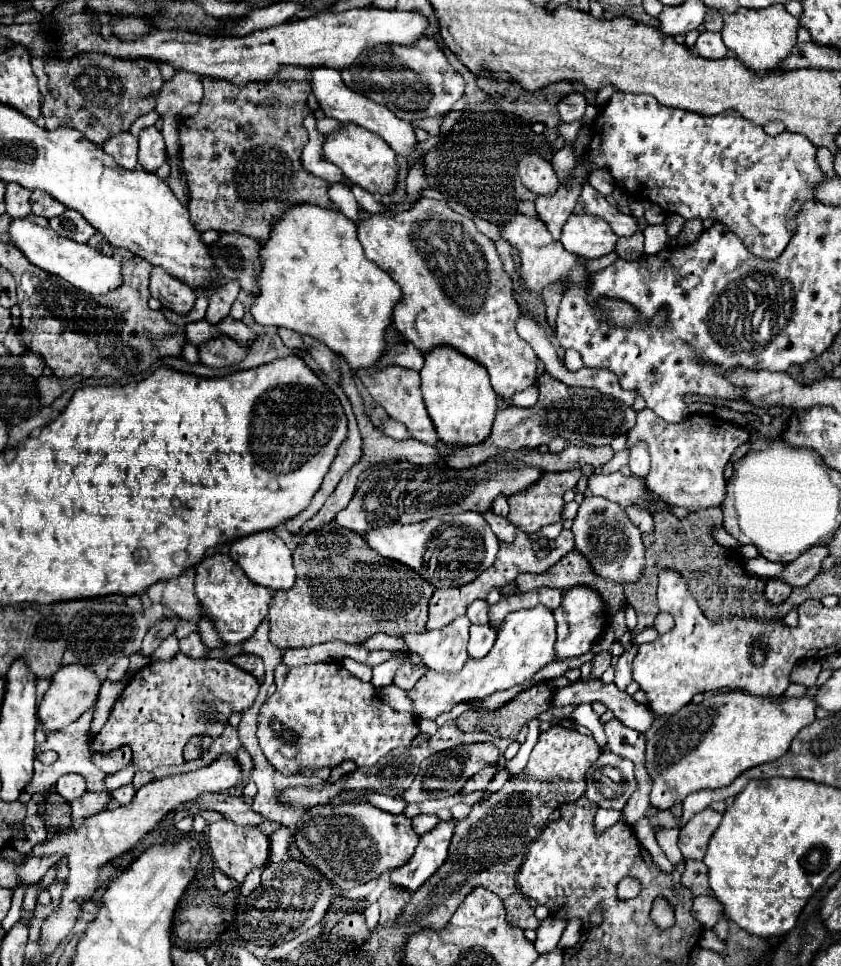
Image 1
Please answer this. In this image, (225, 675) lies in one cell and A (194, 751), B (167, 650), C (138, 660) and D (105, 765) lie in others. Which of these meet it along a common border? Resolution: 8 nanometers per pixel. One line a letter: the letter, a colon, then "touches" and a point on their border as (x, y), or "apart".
A: touches (190, 739)
B: touches (166, 660)
C: touches (142, 667)
D: touches (114, 749)

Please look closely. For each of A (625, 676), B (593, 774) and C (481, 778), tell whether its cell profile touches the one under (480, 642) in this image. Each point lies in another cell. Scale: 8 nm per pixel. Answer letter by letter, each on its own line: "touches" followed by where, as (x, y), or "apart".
A: apart
B: apart
C: apart

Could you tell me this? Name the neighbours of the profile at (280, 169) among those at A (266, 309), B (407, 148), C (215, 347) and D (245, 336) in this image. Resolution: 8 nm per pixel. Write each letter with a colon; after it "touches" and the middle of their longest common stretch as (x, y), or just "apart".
A: touches (290, 207)
B: touches (308, 81)
C: apart
D: apart

